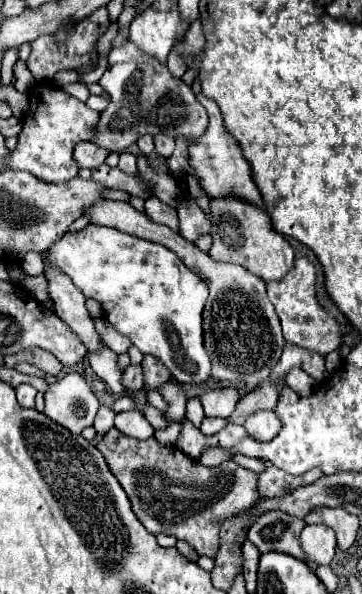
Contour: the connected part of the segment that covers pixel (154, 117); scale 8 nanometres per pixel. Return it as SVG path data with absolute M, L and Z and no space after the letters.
M125 42L119 48L111 48L109 52L109 68L107 72L101 76L99 84L105 88L105 92L111 96L111 104L107 106L107 110L101 112L101 120L97 124L97 132L93 142L109 148L111 152L123 152L125 148L129 148L131 144L137 142L137 138L141 134L165 134L169 128L169 136L177 138L177 136L201 136L207 130L207 112L201 106L201 102L195 98L191 86L187 86L181 78L173 78L171 72L167 70L167 64L155 60L153 56L141 52L133 42Z

